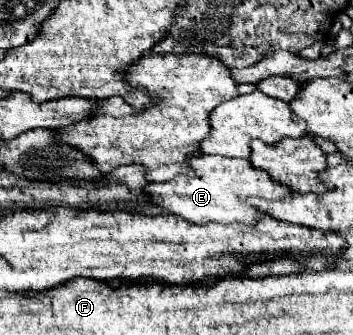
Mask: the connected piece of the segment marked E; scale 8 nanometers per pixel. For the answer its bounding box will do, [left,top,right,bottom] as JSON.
[145,154,297,228]

